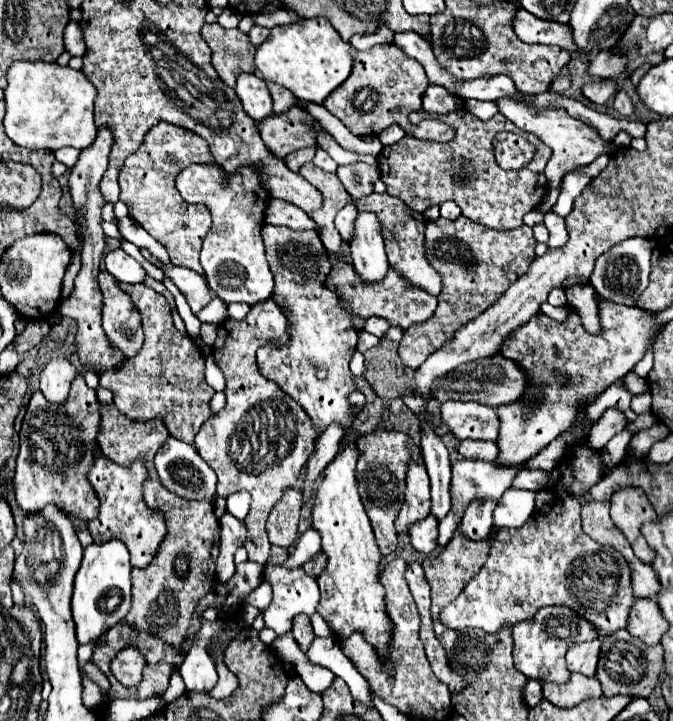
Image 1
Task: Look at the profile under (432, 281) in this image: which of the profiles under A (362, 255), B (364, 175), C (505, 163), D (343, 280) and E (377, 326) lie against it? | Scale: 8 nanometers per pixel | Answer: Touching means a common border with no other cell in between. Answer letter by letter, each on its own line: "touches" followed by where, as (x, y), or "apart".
A: touches (380, 232)
B: touches (364, 196)
C: apart
D: touches (410, 285)
E: apart

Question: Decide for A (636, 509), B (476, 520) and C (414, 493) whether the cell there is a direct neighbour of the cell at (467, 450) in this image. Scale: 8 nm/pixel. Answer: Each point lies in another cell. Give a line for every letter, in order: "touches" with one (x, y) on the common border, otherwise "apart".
A: apart
B: apart
C: apart

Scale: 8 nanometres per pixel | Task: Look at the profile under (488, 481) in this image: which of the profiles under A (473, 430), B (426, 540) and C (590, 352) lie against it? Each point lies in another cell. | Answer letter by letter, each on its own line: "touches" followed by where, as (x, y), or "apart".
A: apart
B: touches (437, 533)
C: touches (509, 466)

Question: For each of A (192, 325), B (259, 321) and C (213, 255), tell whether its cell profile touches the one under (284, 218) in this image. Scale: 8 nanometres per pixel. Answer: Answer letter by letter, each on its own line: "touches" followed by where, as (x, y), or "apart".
A: apart
B: apart
C: touches (263, 211)

